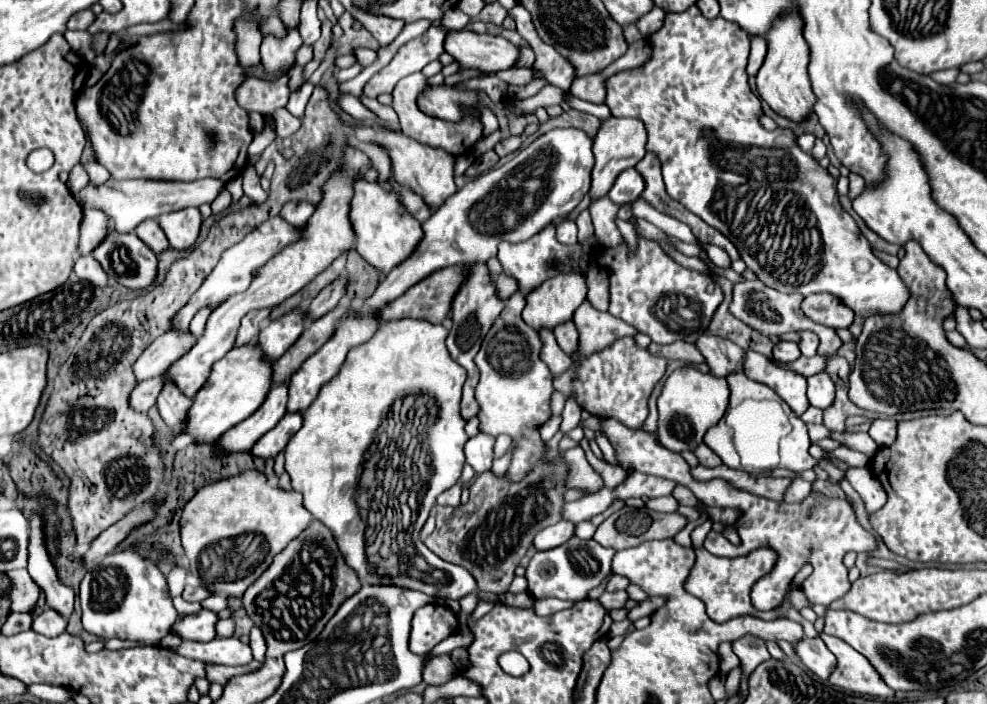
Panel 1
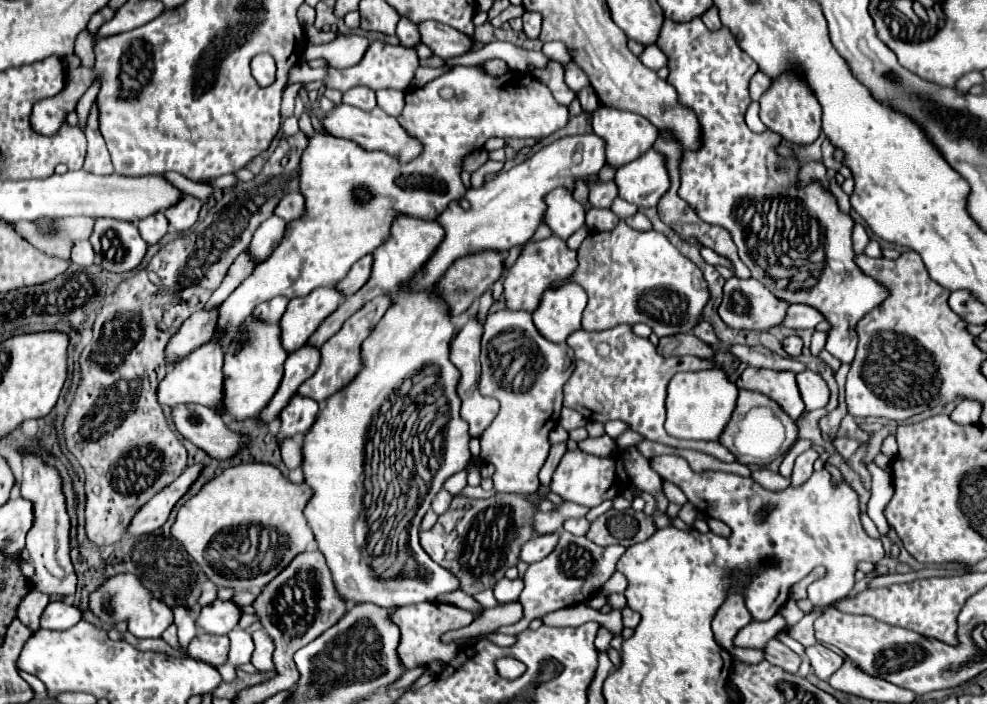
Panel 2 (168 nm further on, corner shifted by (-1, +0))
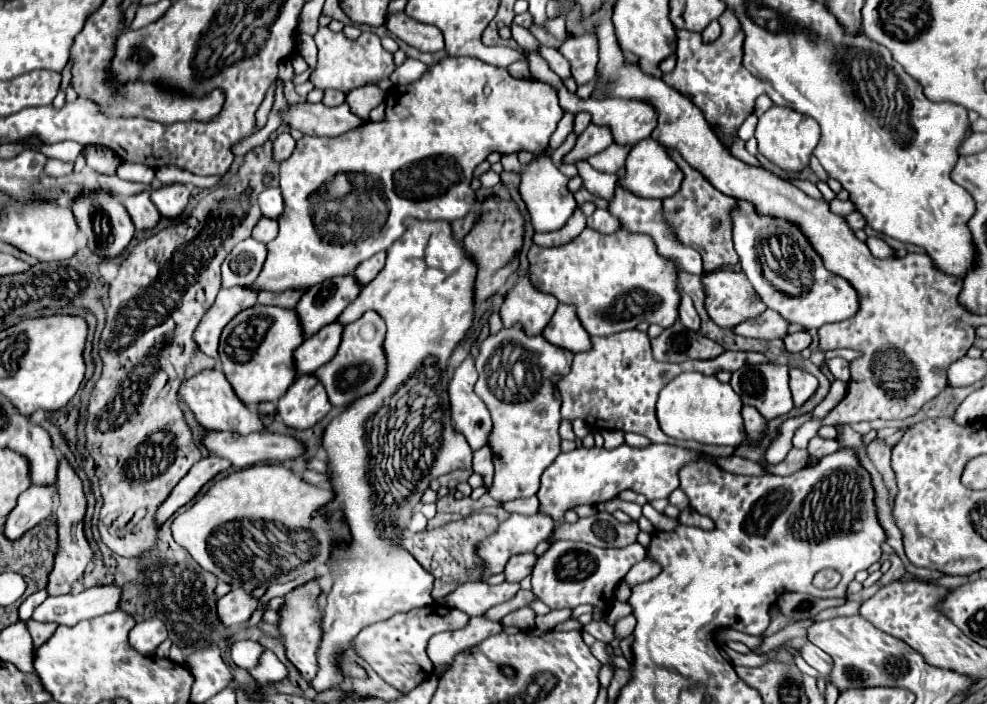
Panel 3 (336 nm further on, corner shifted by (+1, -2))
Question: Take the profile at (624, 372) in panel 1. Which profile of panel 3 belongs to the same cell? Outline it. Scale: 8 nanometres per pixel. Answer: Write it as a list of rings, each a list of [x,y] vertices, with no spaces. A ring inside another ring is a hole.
[[[630,329],[608,337],[590,337],[592,347],[574,355],[572,371],[558,381],[558,391],[562,395],[562,417],[564,419],[584,419],[596,429],[622,429],[648,437],[652,443],[674,443],[684,449],[698,453],[708,453],[714,457],[734,455],[732,447],[700,445],[692,441],[676,441],[662,433],[656,419],[656,401],[660,389],[670,383],[676,375],[684,371],[700,371],[704,375],[716,375],[720,371],[734,373],[744,365],[770,363],[764,353],[756,351],[724,351],[716,359],[708,361],[684,361],[684,363],[660,363],[652,357],[650,339],[646,333]]]

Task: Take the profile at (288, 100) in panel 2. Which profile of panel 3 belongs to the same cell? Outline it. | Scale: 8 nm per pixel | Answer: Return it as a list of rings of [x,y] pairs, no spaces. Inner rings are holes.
[[[301,33],[297,37],[298,49],[300,55],[307,62],[308,66],[315,70],[317,64],[317,47],[312,36]]]

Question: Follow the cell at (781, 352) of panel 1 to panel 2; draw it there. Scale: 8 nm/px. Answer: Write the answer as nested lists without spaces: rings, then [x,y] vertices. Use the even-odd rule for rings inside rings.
[[[798,335],[786,337],[786,339],[782,341],[782,345],[784,345],[784,351],[786,351],[788,355],[792,355],[792,357],[798,357],[798,355],[802,353],[802,339],[800,339]]]

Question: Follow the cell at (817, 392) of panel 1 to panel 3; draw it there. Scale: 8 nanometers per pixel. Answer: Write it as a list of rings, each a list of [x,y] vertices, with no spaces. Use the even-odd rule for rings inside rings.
[[[800,367],[790,369],[790,389],[794,395],[794,405],[802,407],[816,393],[818,379]]]

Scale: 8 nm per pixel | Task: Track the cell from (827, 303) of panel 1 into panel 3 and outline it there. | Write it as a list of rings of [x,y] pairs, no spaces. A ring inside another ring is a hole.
[[[766,309],[764,315],[756,319],[748,319],[748,323],[740,323],[740,327],[734,327],[732,331],[742,337],[754,337],[754,339],[782,339],[788,333],[790,323],[776,311]]]

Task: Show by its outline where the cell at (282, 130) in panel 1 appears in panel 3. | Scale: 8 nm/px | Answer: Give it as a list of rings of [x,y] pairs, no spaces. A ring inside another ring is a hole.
[[[280,133],[276,137],[276,141],[274,141],[274,157],[276,157],[276,161],[288,159],[290,153],[294,151],[294,147],[296,147],[294,137],[290,133]]]

